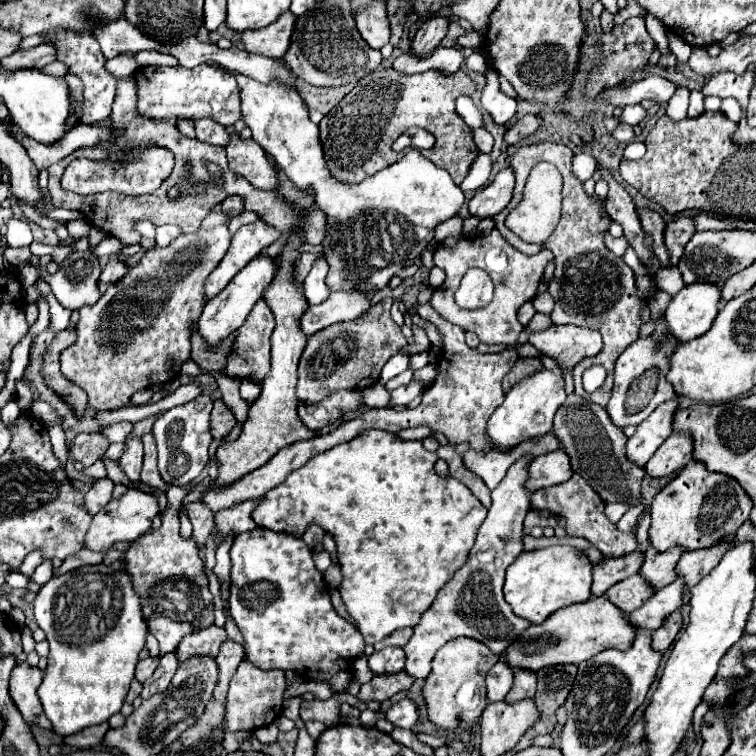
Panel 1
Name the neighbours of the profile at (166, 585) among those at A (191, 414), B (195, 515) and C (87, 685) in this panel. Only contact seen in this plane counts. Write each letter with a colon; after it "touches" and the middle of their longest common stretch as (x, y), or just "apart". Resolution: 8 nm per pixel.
A: touches (178, 485)
B: touches (195, 540)
C: touches (138, 598)

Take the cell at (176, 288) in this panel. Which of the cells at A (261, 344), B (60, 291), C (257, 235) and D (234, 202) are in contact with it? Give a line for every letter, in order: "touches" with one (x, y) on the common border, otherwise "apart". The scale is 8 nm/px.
A: touches (190, 336)
B: touches (90, 304)
C: touches (215, 267)
D: touches (227, 213)

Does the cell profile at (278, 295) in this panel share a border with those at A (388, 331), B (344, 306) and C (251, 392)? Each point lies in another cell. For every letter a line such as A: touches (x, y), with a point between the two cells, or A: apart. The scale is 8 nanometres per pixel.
A: touches (298, 370)
B: touches (299, 322)
C: touches (259, 394)

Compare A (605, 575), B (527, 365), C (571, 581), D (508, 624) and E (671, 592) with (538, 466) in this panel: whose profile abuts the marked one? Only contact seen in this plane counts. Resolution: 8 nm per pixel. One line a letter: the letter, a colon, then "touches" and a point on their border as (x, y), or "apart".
A: apart
B: apart
C: apart
D: touches (528, 475)
E: apart

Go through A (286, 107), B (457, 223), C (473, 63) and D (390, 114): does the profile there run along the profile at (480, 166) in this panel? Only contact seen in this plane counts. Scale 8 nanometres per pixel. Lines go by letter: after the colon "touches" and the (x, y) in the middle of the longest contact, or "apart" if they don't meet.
A: touches (462, 189)
B: apart
C: apart
D: touches (469, 168)

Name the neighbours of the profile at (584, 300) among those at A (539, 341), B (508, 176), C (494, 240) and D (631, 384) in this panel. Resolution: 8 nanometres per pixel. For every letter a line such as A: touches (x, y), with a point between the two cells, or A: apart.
A: touches (584, 327)
B: touches (513, 188)
C: touches (551, 253)
D: touches (613, 368)

